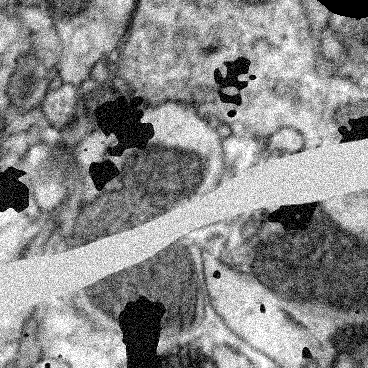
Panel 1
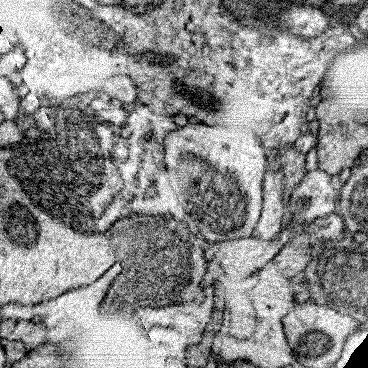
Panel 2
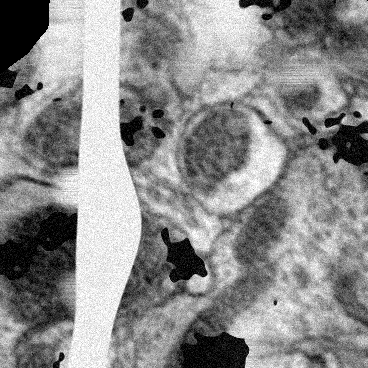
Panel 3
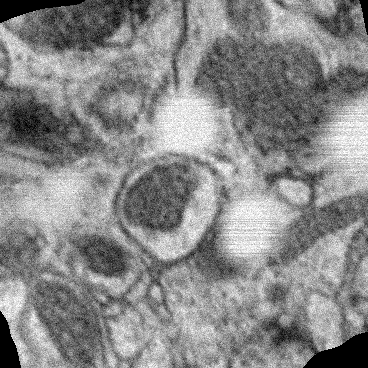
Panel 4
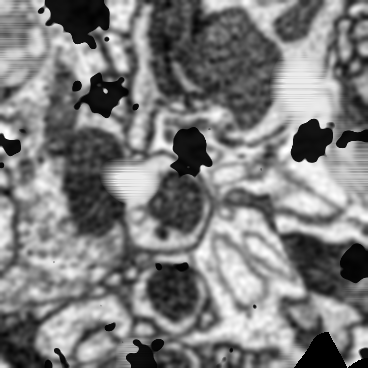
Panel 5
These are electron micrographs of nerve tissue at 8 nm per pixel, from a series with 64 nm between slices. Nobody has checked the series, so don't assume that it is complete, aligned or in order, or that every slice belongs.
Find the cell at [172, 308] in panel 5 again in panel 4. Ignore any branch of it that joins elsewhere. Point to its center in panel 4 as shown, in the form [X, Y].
[100, 264]

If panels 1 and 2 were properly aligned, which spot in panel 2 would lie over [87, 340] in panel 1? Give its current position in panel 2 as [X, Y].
[168, 332]

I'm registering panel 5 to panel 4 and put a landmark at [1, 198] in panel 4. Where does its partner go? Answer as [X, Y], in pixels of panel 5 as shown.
[274, 346]

